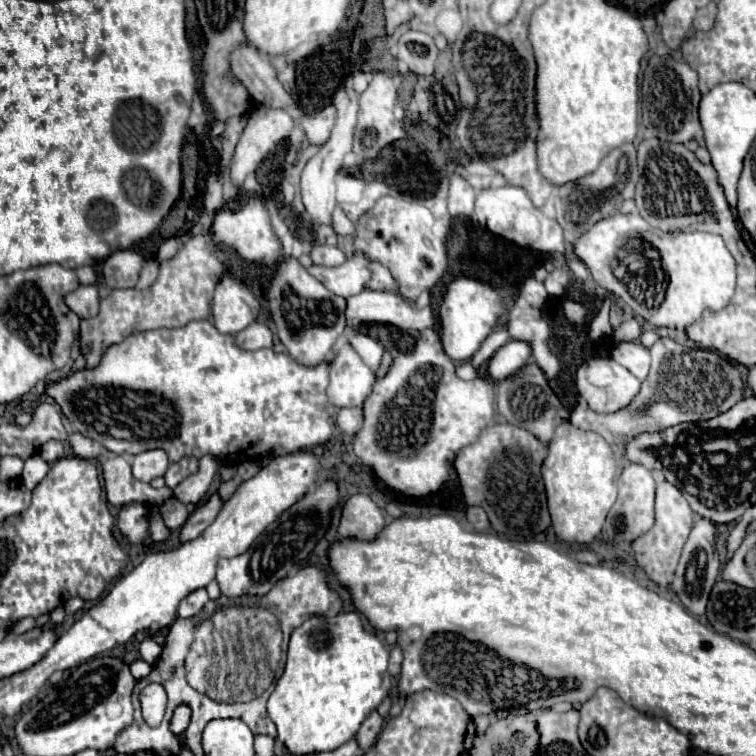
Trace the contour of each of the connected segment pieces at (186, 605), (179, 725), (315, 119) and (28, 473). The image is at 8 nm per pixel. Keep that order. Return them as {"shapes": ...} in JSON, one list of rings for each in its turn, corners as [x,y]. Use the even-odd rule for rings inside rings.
{"shapes":[[[[205,588],[191,592],[191,594],[179,604],[179,612],[177,612],[179,618],[191,618],[191,616],[195,616],[195,614],[207,604],[207,600],[209,600],[209,596],[207,596],[207,590],[205,590]]],[[[177,706],[175,714],[173,714],[173,720],[171,720],[171,730],[175,734],[181,734],[187,728],[189,718],[191,718],[191,710],[187,706]]],[[[329,104],[327,108],[323,108],[321,112],[313,114],[313,116],[303,116],[301,124],[307,132],[307,138],[311,144],[323,144],[329,138],[331,128],[335,126],[335,106]]],[[[39,456],[27,458],[27,460],[25,460],[23,474],[21,474],[23,484],[25,484],[29,490],[33,490],[33,488],[39,484],[39,480],[43,480],[43,476],[47,476],[49,470],[51,470],[51,466],[49,466],[43,458],[39,458]]]]}

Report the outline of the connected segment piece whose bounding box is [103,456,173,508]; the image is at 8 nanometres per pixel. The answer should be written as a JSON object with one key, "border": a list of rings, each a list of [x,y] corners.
{"border":[[[111,456],[103,462],[103,480],[105,480],[107,502],[115,508],[121,508],[131,502],[147,502],[159,506],[173,496],[173,492],[167,486],[155,490],[149,484],[135,480],[129,462],[121,456]]]}

